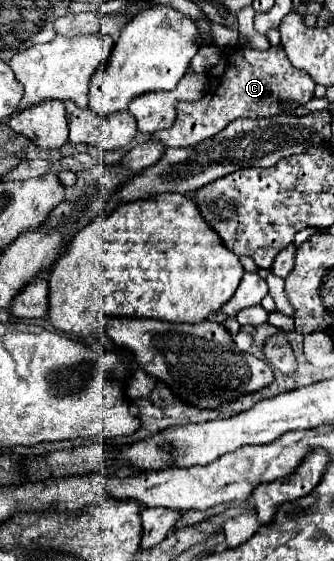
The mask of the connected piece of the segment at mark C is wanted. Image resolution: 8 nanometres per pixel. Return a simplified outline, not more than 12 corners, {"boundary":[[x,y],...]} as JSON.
{"boundary":[[283,46],[233,48],[199,102],[179,102],[165,148],[237,118],[307,104],[315,82]]}

